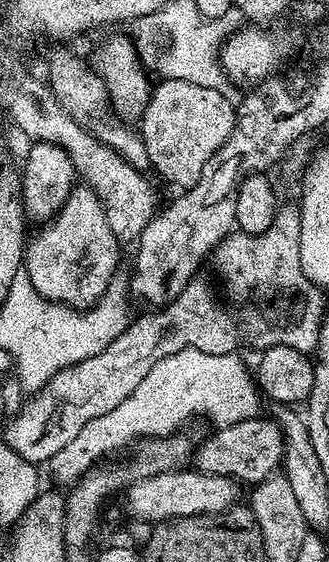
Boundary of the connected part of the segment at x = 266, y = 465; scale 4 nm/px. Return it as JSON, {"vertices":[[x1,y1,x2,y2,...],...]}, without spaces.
{"vertices":[[257,417,238,421,229,427,213,430,212,436,194,451,194,463,207,475,225,475,244,485,255,485,268,479,281,466,284,457,284,435,271,418]]}

